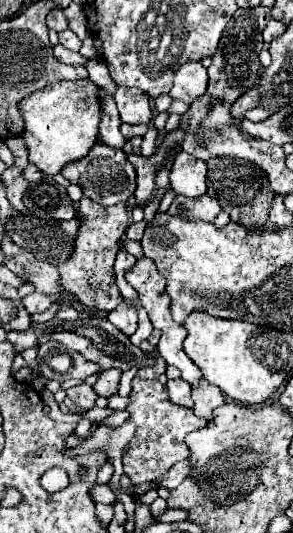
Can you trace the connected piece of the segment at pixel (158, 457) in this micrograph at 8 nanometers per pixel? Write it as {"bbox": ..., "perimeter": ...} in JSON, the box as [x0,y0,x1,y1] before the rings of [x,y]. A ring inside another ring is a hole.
{"bbox":[123,379,207,485],"perimeter":[[[133,379],[127,413],[129,413],[129,421],[133,421],[137,427],[133,439],[129,441],[129,449],[123,455],[123,469],[133,485],[149,483],[159,475],[165,475],[167,469],[177,461],[187,459],[187,447],[183,443],[185,435],[207,425],[203,417],[193,415],[193,409],[171,403],[167,395],[167,387],[161,385],[161,381],[157,379],[153,381]]]}

